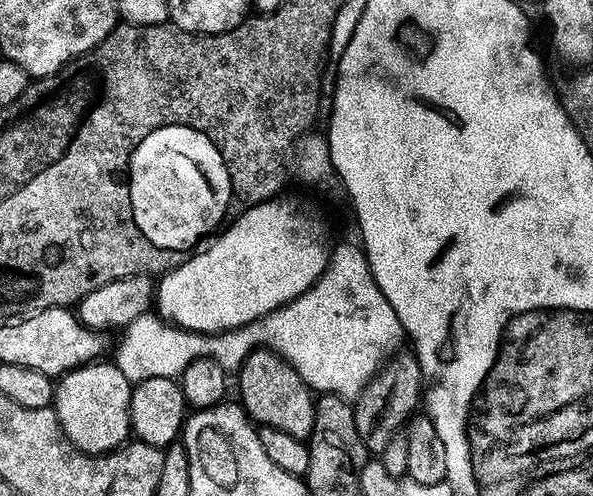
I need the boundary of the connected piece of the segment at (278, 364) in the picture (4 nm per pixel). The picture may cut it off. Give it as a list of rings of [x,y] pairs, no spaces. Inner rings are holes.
[[[256,349],[244,360],[243,366],[238,370],[237,378],[241,405],[255,423],[263,427],[283,430],[299,440],[307,441],[313,432],[316,400],[303,378],[288,363],[275,352],[268,349]]]

